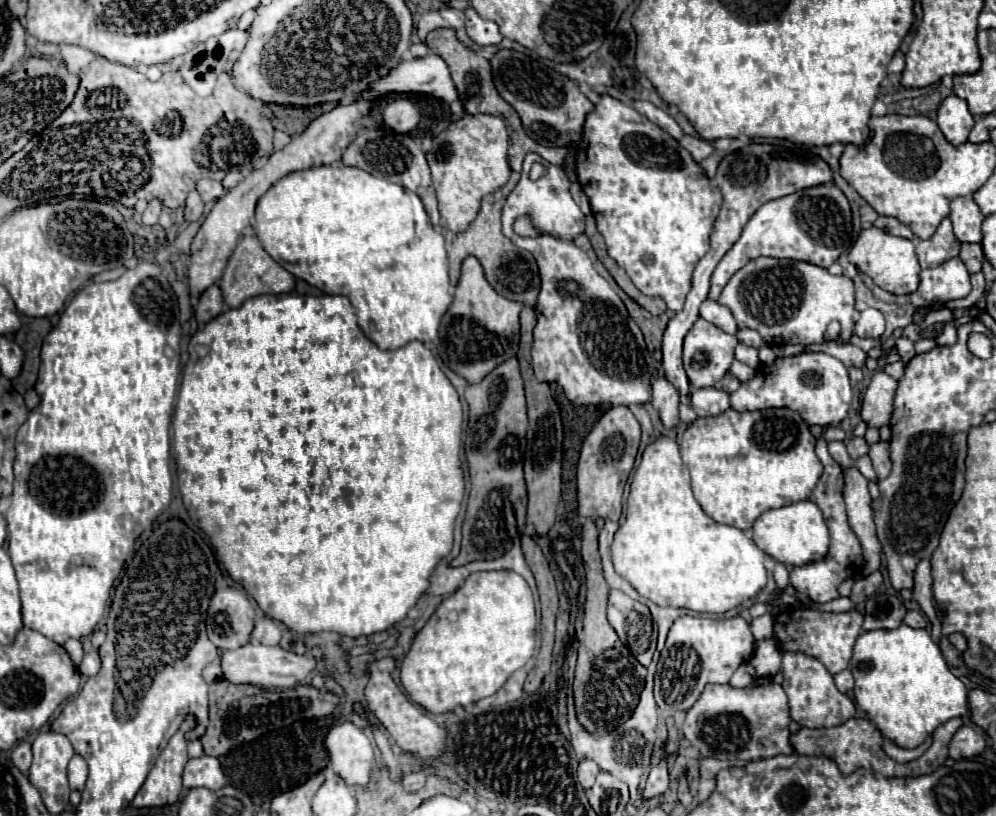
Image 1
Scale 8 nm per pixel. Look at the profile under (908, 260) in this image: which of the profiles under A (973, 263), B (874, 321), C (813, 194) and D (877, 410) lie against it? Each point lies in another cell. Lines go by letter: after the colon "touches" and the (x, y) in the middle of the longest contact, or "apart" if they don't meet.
A: apart
B: apart
C: touches (852, 244)
D: apart

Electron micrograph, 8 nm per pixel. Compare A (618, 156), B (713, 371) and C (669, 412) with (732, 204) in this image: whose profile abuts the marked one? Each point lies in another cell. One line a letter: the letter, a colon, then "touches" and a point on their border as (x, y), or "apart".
A: touches (707, 250)
B: touches (682, 353)
C: touches (672, 384)

